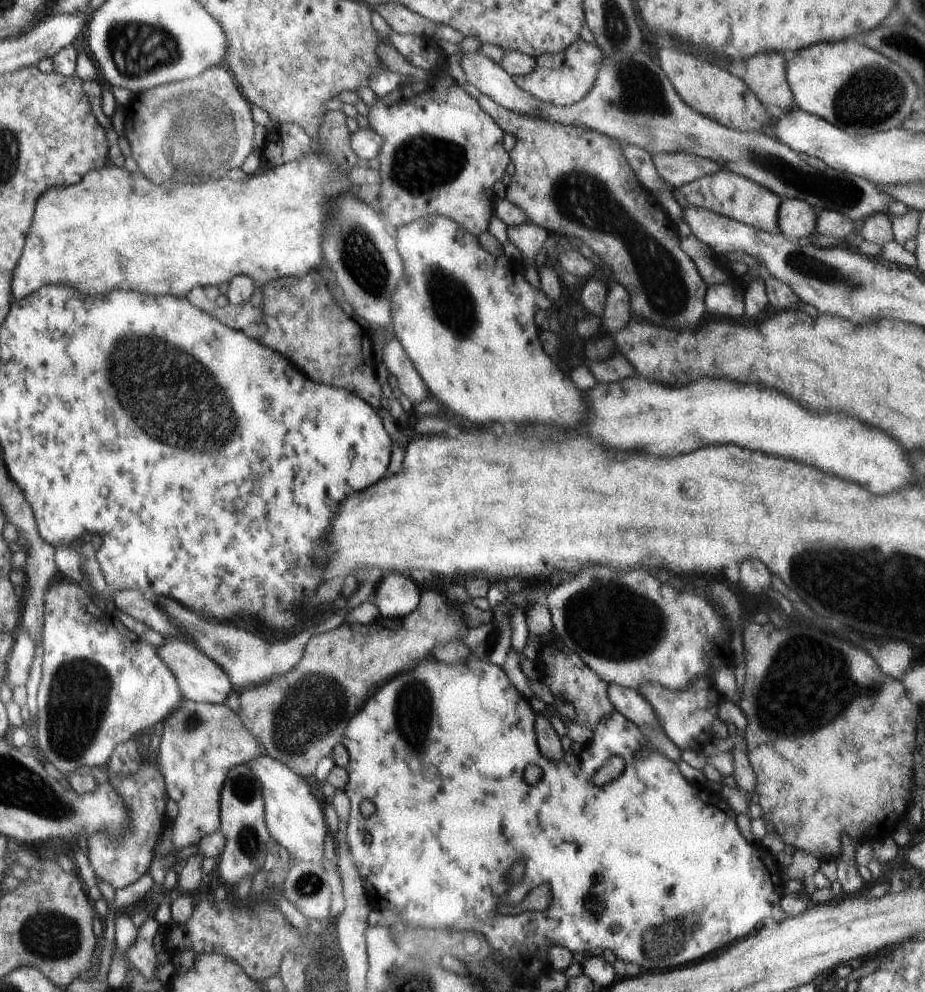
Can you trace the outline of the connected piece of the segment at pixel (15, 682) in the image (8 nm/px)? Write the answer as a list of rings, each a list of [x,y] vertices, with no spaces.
[[[21,624],[14,636],[14,640],[14,646],[7,660],[5,680],[10,689],[15,686],[26,686],[30,666],[32,666],[32,660],[34,660],[34,654],[36,654],[35,642],[28,632],[22,628]]]

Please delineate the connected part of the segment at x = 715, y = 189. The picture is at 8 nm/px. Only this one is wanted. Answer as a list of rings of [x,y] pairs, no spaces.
[[[728,170],[699,178],[673,190],[673,197],[681,207],[704,207],[728,218],[749,224],[770,234],[781,233],[777,225],[777,212],[782,198],[765,186]]]

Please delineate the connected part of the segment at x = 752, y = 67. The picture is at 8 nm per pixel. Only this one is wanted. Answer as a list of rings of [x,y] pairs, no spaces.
[[[774,52],[758,54],[738,66],[739,75],[763,105],[790,111],[796,104],[787,81],[787,62]]]

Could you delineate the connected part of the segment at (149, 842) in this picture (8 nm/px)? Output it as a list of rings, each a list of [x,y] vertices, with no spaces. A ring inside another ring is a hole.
[[[148,761],[143,762],[142,768],[131,777],[122,778],[109,776],[109,781],[123,798],[131,816],[131,831],[124,837],[107,840],[102,833],[93,834],[88,838],[88,858],[97,878],[112,885],[116,892],[126,886],[134,884],[142,878],[152,864],[153,848],[157,841],[158,833],[161,831],[166,816],[165,782],[160,771]]]

